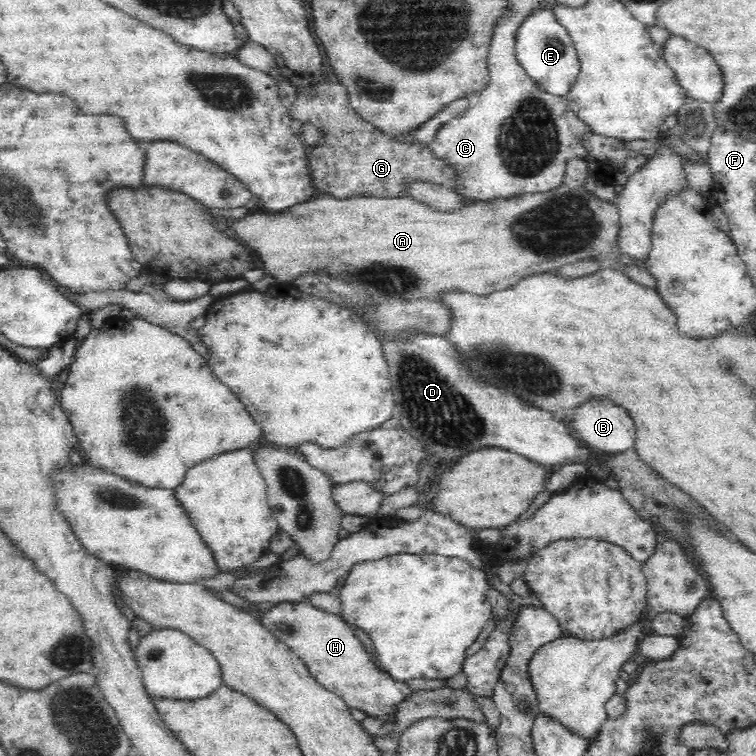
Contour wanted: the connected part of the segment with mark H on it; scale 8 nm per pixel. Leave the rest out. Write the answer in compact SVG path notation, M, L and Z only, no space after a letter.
M302 601L300 604L288 604L288 602L282 602L270 612L266 612L266 616L262 618L262 624L277 640L285 642L289 649L305 662L312 676L326 690L338 695L348 708L358 709L366 716L374 717L386 724L397 723L397 714L402 708L400 703L404 702L414 692L414 689L406 681L394 680L385 670L380 670L379 663L376 664L372 655L364 649L364 644L358 640L342 617L320 610L312 606L312 603L304 604Z

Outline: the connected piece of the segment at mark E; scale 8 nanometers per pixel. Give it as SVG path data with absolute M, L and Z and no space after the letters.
M545 4L545 7L526 18L515 37L517 61L533 82L536 82L542 91L566 98L578 78L581 64L572 37L568 30L557 22L551 5Z

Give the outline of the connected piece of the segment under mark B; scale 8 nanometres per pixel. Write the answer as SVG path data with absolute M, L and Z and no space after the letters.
M606 398L590 399L577 406L573 422L580 440L595 450L612 455L633 449L635 446L636 428L632 418L628 416L628 411Z

